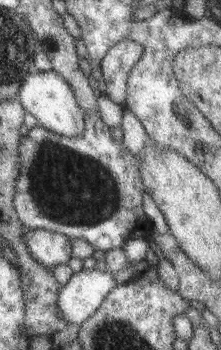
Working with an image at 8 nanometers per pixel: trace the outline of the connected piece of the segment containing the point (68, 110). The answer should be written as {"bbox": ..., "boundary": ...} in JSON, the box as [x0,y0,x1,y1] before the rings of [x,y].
{"bbox":[17,70,86,138],"boundary":[[[34,70],[25,77],[17,99],[24,111],[27,110],[35,116],[37,125],[67,138],[81,138],[84,135],[86,113],[79,107],[70,84],[59,73]]]}

